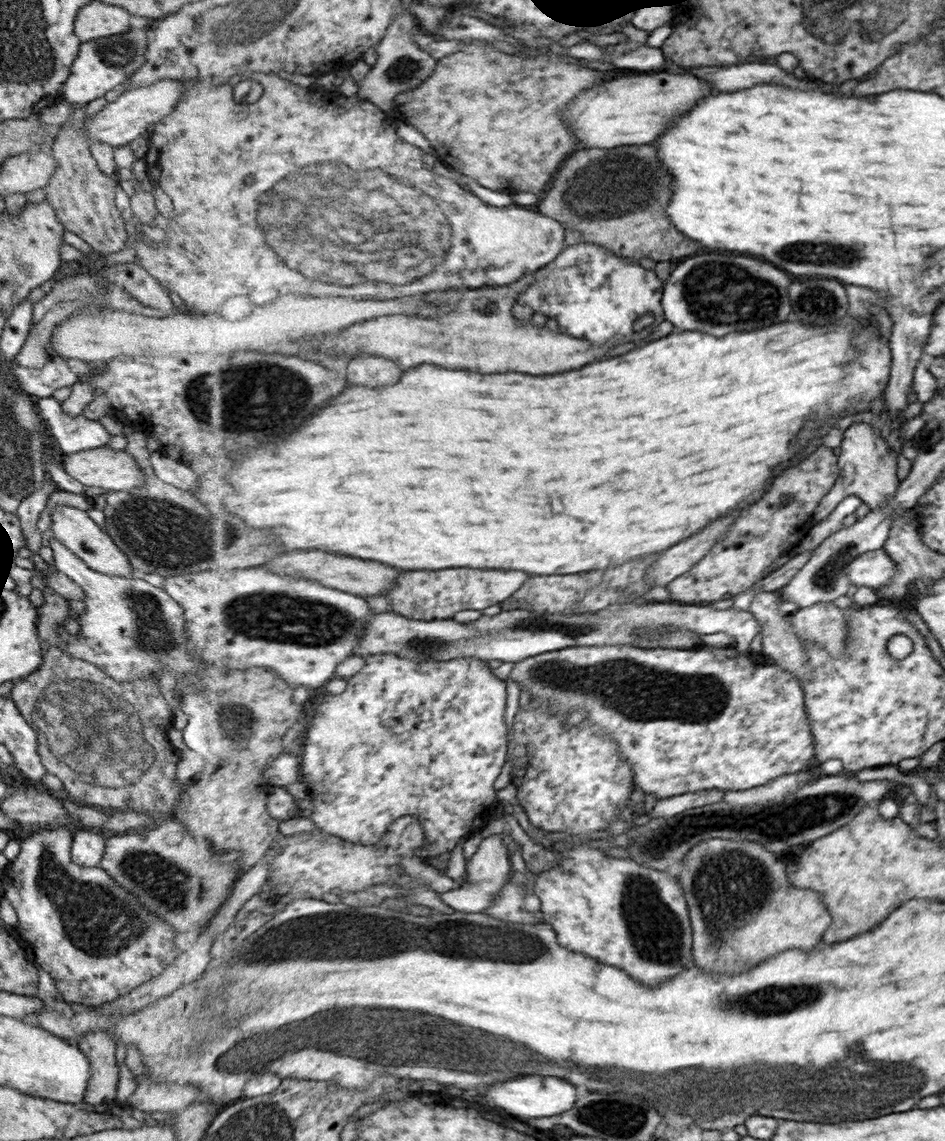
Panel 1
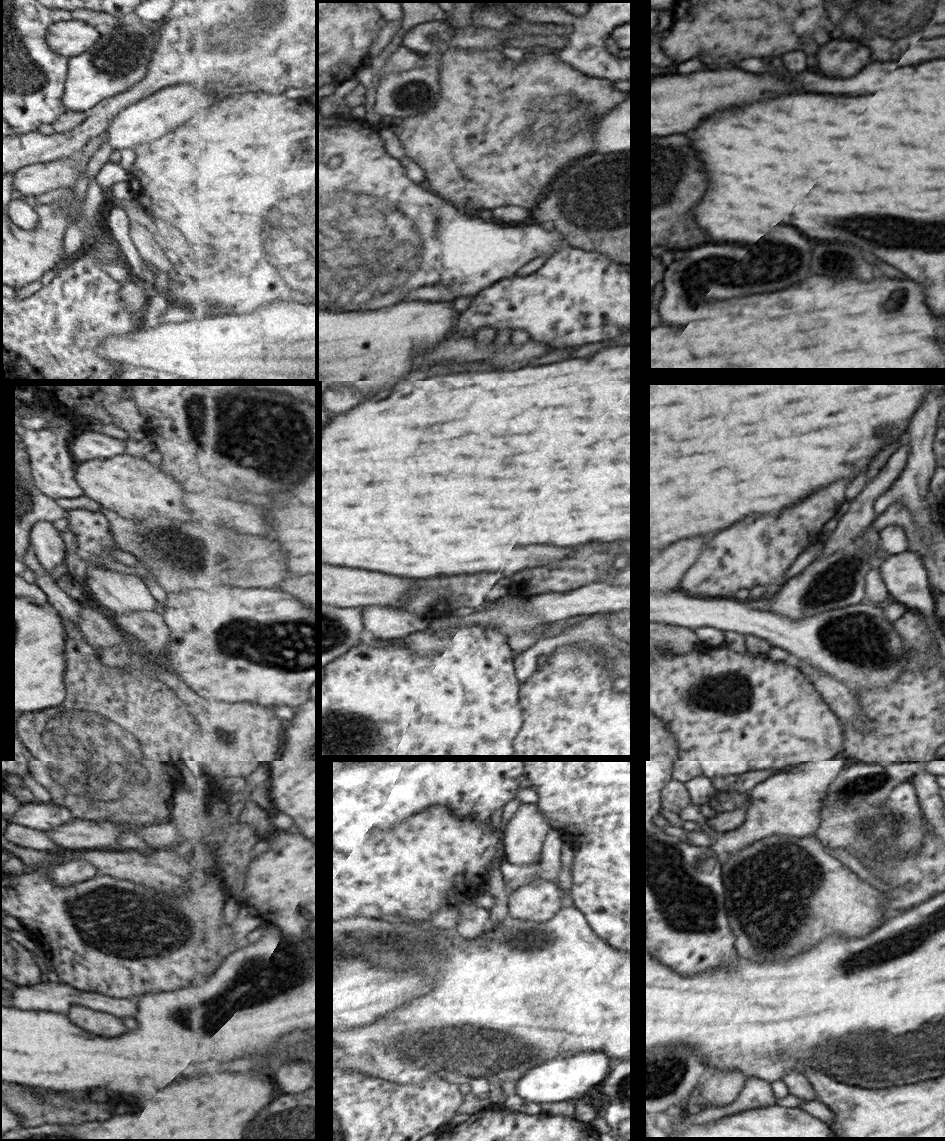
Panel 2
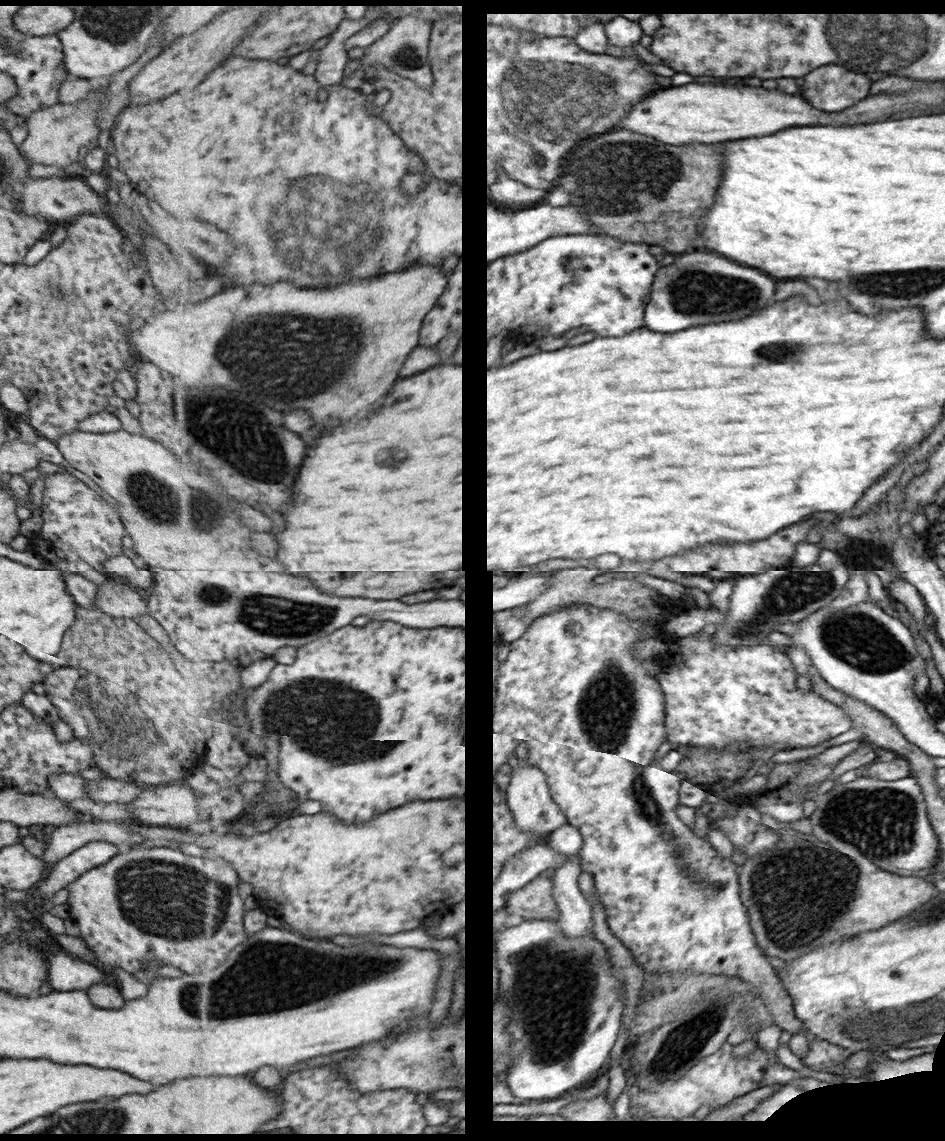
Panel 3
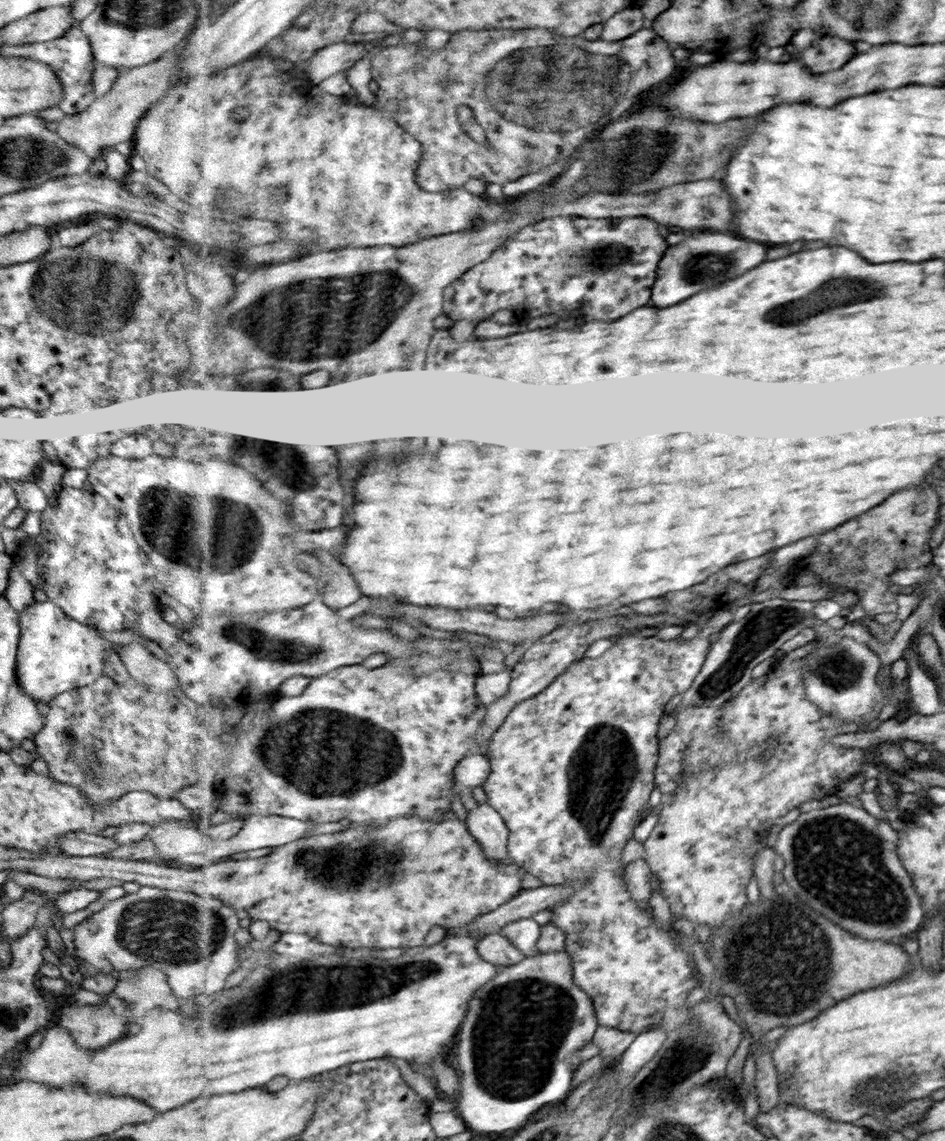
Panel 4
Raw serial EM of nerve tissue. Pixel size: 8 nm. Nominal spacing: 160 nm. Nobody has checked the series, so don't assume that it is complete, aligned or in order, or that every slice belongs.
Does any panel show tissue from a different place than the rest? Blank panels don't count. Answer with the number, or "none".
none

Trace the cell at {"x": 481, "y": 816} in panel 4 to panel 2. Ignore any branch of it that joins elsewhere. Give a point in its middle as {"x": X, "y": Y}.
{"x": 526, "y": 837}

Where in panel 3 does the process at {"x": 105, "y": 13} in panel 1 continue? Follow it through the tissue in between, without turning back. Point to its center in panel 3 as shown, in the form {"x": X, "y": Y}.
{"x": 43, "y": 17}

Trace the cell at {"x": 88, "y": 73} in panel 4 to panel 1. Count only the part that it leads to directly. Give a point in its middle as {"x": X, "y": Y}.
{"x": 6, "y": 30}

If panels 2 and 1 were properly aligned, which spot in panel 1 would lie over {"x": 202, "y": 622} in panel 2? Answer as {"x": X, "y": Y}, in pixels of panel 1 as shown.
{"x": 209, "y": 597}

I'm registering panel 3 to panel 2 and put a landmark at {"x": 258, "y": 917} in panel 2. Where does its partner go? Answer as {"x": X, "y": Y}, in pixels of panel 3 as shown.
{"x": 267, "y": 904}

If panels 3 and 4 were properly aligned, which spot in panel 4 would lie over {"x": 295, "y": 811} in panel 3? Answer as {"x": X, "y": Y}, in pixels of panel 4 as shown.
{"x": 287, "y": 840}

